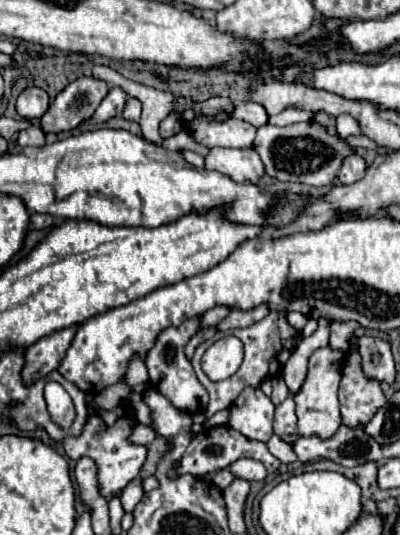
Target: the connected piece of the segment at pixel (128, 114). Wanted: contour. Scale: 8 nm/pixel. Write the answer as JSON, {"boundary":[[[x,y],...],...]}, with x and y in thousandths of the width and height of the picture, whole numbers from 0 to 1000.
{"boundary":[[[315,181],[315,200],[305,207],[305,219],[315,226],[345,226],[353,219],[355,194],[335,181]]]}

